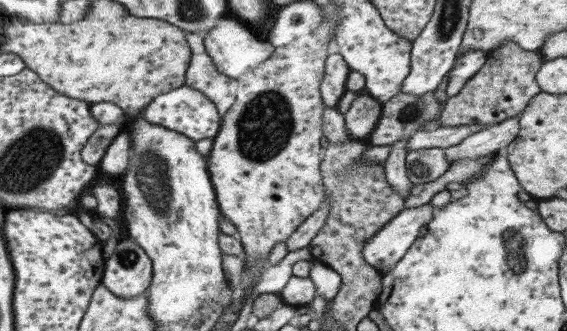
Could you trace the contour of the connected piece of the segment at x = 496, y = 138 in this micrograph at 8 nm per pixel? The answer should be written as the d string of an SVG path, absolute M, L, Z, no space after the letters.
M518 115L506 118L500 123L484 127L480 131L465 137L462 142L442 151L448 165L460 159L474 159L484 155L494 155L504 150L517 136L519 130Z

